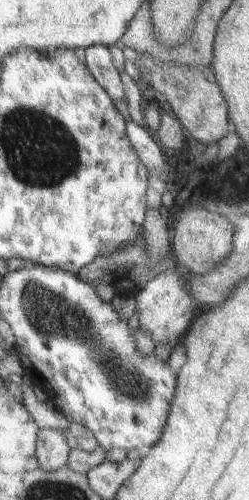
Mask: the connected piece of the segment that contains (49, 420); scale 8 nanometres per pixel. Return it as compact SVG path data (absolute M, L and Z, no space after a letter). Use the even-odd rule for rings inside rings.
M28 380L28 384L21 383L18 387L23 392L23 405L26 410L35 419L40 429L54 428L58 430L65 430L69 428L70 421L62 414L54 404L51 402L40 402L34 395L33 381Z

